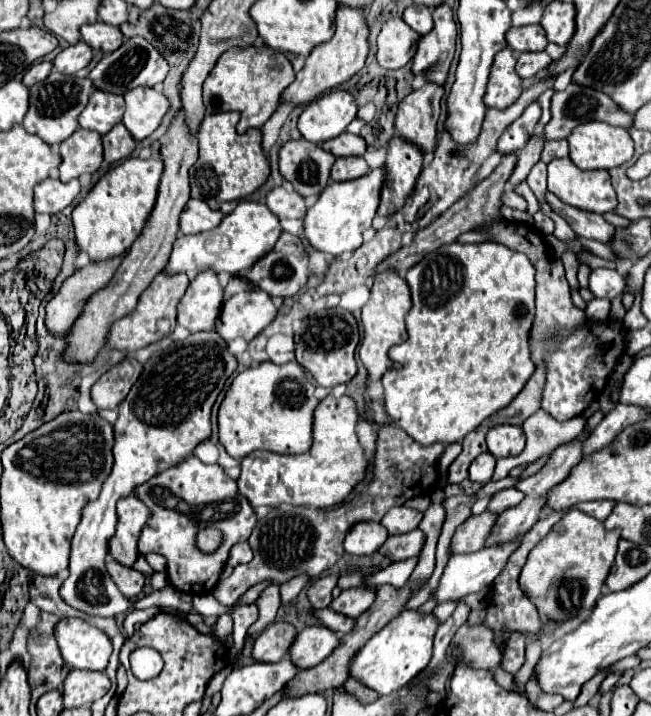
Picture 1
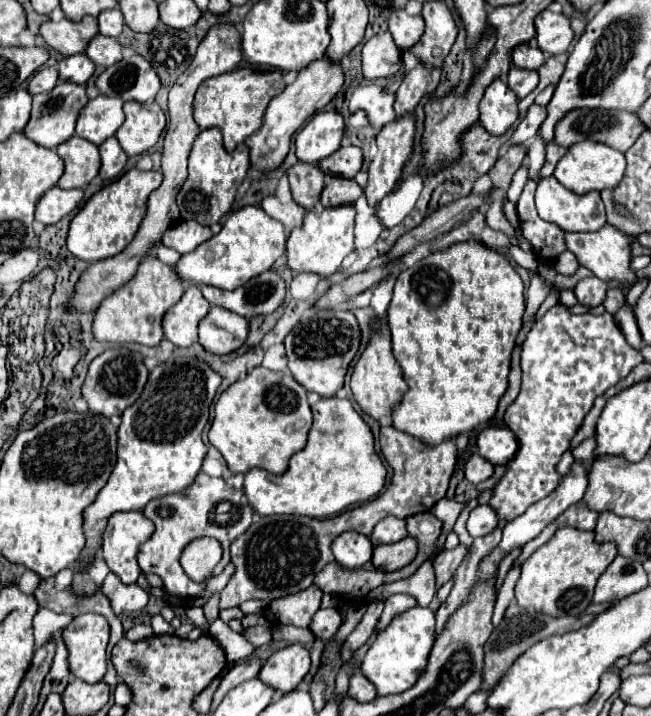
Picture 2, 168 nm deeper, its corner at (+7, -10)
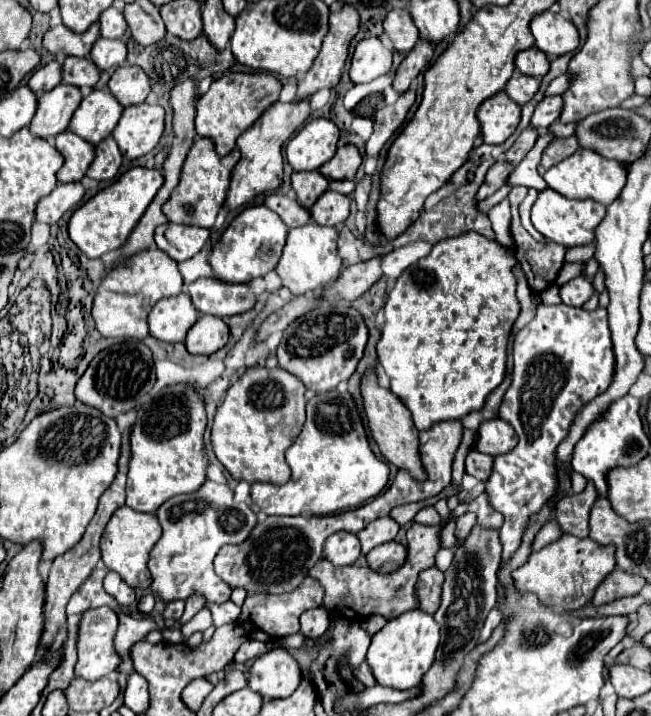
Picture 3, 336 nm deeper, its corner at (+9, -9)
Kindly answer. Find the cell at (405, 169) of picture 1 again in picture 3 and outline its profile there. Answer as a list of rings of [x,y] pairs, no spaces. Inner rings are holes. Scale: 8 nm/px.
[[[408,89],[406,93],[402,93],[402,95],[398,97],[398,101],[396,101],[394,105],[382,107],[382,109],[376,113],[374,133],[372,133],[372,137],[368,139],[368,143],[366,143],[366,155],[370,155],[370,157],[376,157],[376,155],[378,155],[380,147],[382,147],[382,145],[398,131],[398,127],[404,123],[408,109],[414,105],[414,99],[416,99],[414,89]]]

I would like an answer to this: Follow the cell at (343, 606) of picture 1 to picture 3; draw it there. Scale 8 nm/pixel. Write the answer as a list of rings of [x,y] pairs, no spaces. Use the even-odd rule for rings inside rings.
[[[316,607],[316,609],[308,609],[306,613],[302,613],[300,617],[300,625],[302,625],[302,633],[306,637],[312,637],[312,639],[318,639],[324,635],[324,631],[328,629],[330,625],[330,613],[322,607]]]

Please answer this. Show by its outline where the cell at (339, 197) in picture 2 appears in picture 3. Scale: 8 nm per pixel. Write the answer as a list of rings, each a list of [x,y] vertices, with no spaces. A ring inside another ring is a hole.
[[[326,191],[310,209],[312,213],[312,221],[318,225],[338,225],[344,223],[350,215],[350,197],[334,193],[334,191]]]

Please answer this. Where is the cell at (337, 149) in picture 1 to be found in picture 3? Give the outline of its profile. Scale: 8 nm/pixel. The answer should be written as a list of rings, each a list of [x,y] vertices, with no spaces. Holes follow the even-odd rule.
[[[348,143],[348,145],[338,147],[336,155],[328,163],[324,163],[320,167],[320,173],[326,179],[334,179],[334,181],[338,181],[338,179],[354,179],[360,163],[362,163],[362,157],[360,157],[358,149]]]

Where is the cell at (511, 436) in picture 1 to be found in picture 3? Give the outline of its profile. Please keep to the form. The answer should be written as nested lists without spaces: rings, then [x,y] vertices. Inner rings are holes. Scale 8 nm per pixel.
[[[500,417],[484,421],[478,429],[476,449],[482,453],[488,453],[492,457],[510,451],[514,447],[514,443],[516,443],[514,427],[510,427],[510,423],[506,423]]]

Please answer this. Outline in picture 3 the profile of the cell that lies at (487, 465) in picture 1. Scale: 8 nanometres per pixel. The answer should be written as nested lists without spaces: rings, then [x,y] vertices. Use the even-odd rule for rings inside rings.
[[[472,449],[466,457],[466,473],[470,473],[480,481],[488,481],[492,467],[494,467],[494,457],[480,453],[478,449]]]

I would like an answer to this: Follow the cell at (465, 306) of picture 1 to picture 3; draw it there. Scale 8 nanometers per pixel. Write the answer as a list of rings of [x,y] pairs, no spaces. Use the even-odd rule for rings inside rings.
[[[474,231],[462,233],[458,237],[448,237],[444,241],[440,241],[438,245],[432,247],[430,255],[420,259],[418,263],[410,265],[398,279],[394,289],[388,293],[386,297],[386,305],[384,305],[384,313],[386,313],[386,325],[382,329],[382,339],[376,345],[376,353],[378,353],[378,361],[384,367],[384,371],[390,375],[392,379],[392,393],[406,405],[406,409],[412,413],[412,421],[416,425],[416,429],[424,431],[430,429],[432,425],[440,423],[440,421],[448,421],[448,419],[462,419],[466,417],[470,411],[478,411],[484,405],[484,399],[488,393],[492,393],[504,379],[506,373],[506,351],[508,351],[508,335],[510,329],[516,321],[516,317],[520,315],[520,303],[516,299],[516,275],[512,273],[516,265],[514,255],[502,247],[498,241],[494,239],[486,239]]]

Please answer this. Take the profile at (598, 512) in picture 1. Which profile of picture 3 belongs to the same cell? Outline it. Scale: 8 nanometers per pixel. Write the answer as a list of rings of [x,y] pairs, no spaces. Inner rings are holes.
[[[590,483],[580,495],[572,493],[562,497],[556,507],[556,521],[560,523],[562,531],[580,539],[588,537],[588,515],[596,499],[598,493],[594,491],[594,487],[590,487]]]

